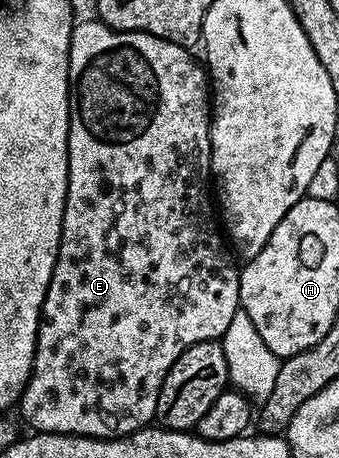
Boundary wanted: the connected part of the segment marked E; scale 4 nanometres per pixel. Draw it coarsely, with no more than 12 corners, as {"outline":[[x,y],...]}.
{"outline":[[79,20],[20,410],[126,437],[228,331],[208,73]]}

